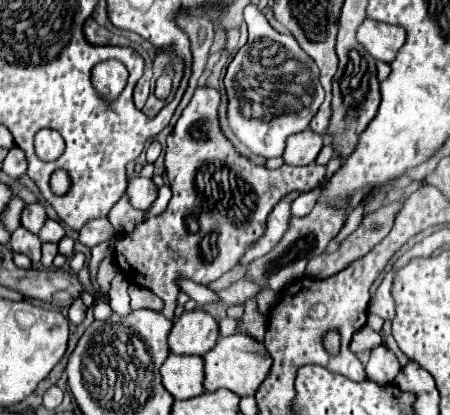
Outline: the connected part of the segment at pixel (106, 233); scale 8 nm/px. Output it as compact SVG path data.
M99 218L99 220L91 220L87 222L81 230L79 230L79 242L93 248L95 244L111 238L115 234L113 226L107 222L107 218Z

